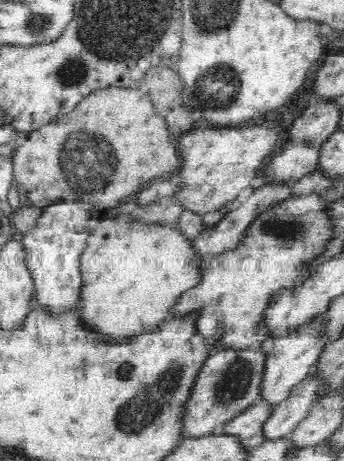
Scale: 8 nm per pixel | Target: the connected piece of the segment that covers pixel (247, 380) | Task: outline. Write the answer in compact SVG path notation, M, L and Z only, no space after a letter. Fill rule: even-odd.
M226 348L211 354L196 378L196 384L192 386L192 396L186 404L184 437L199 437L217 432L224 424L242 414L255 400L261 398L267 352L264 351L263 354L264 362L238 362L238 349Z

